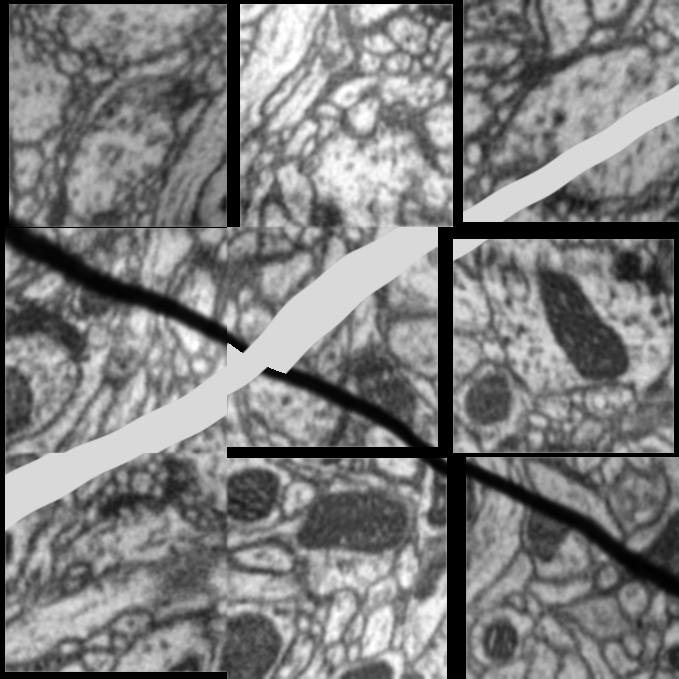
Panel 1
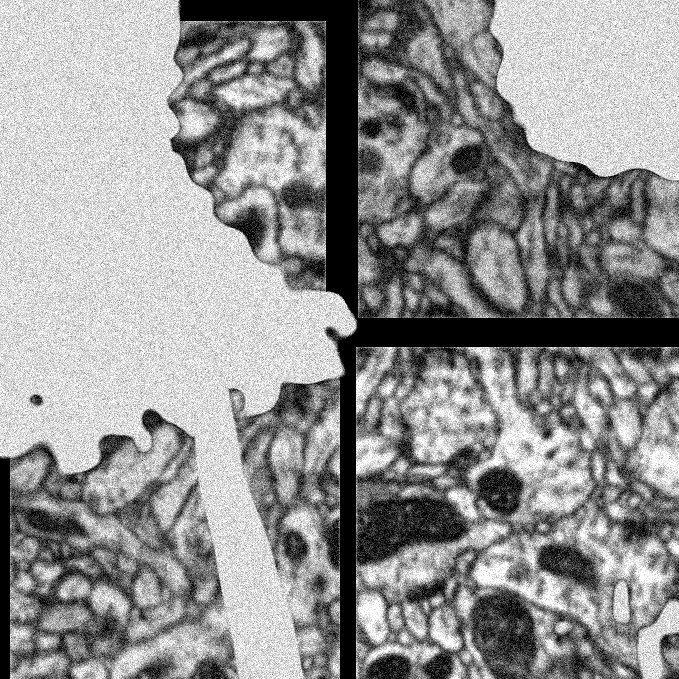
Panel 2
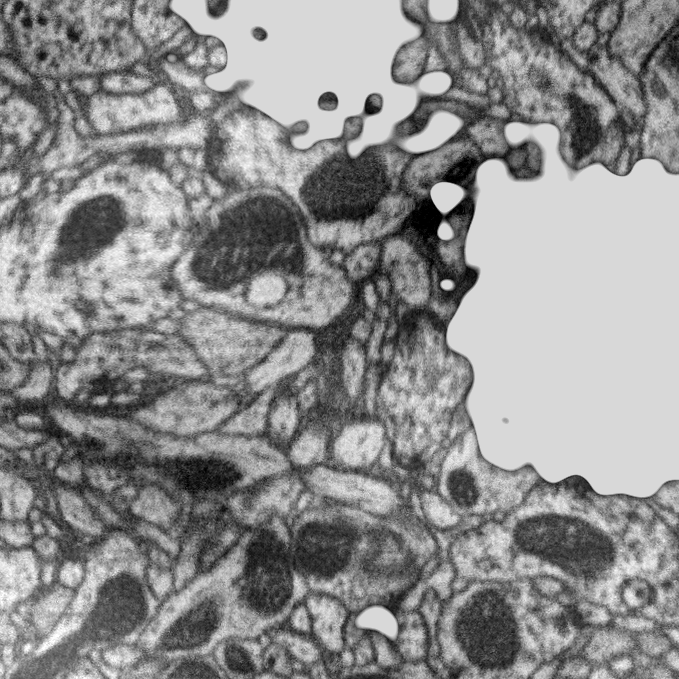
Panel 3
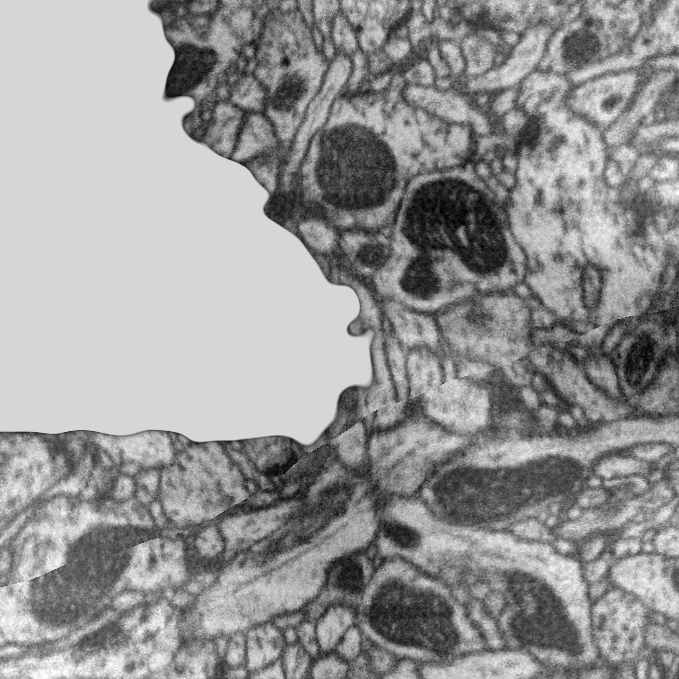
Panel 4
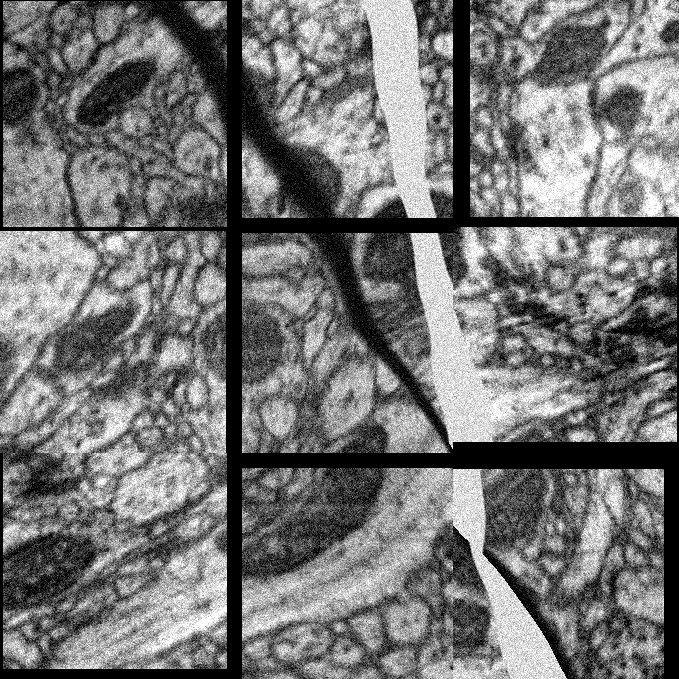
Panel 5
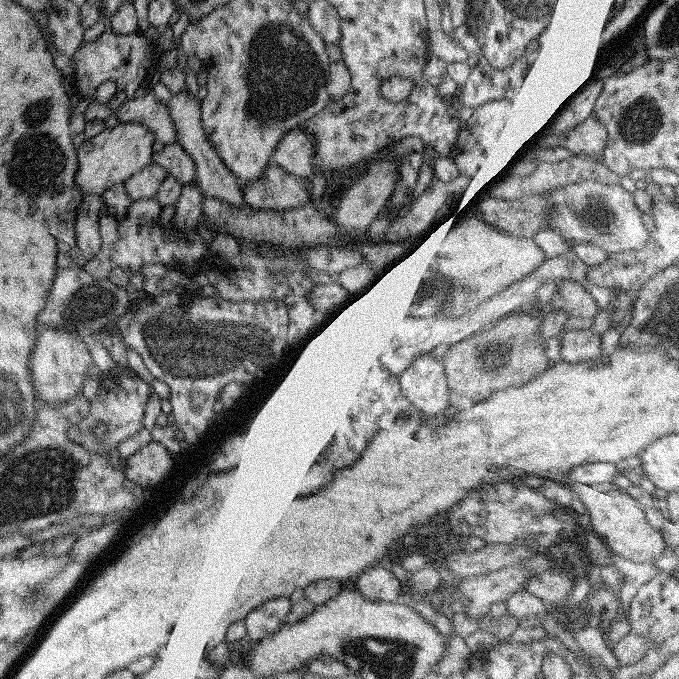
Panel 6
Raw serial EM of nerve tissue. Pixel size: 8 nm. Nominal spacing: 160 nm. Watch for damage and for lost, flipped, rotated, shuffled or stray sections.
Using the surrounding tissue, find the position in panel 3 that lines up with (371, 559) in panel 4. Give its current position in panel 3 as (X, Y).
(286, 545)

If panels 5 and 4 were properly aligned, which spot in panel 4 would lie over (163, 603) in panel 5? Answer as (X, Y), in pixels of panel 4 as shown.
(173, 634)

